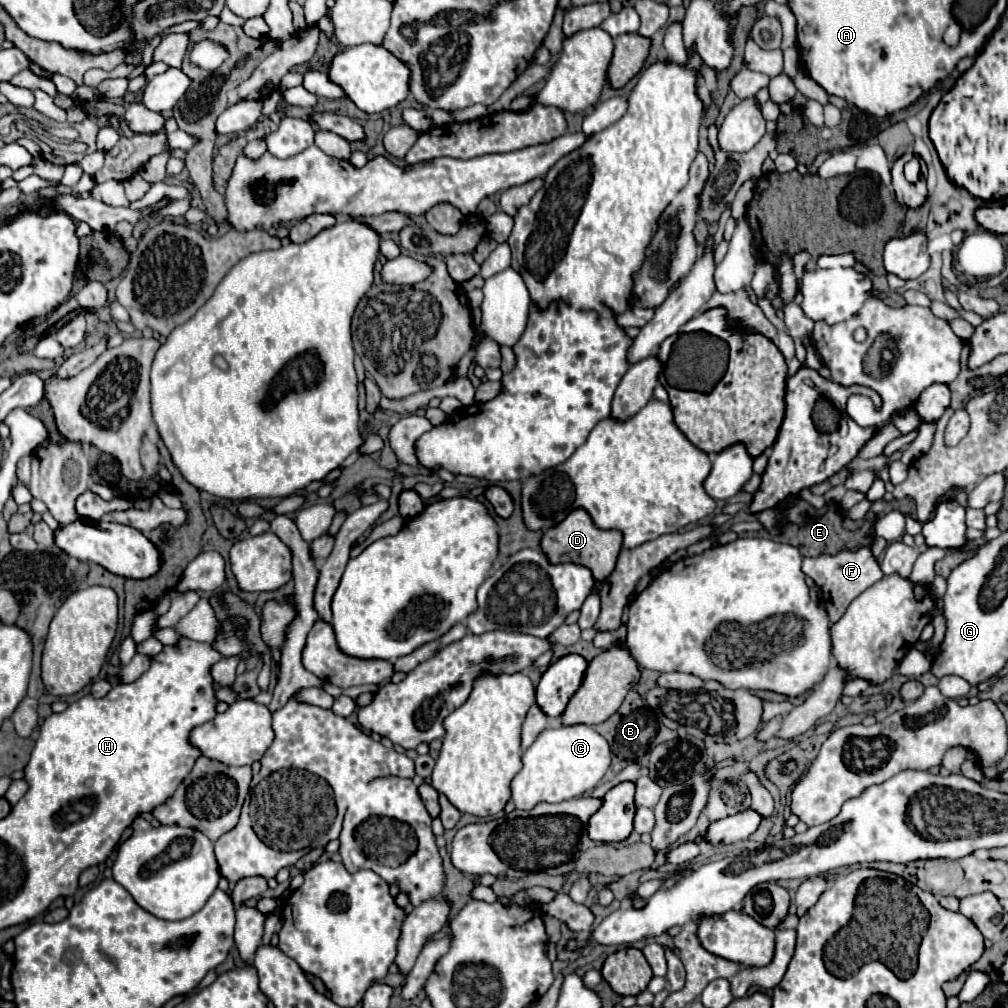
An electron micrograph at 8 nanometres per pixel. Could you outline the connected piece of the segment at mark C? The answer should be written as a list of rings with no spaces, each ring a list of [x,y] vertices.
[[[559,725],[541,731],[521,761],[523,769],[511,781],[511,799],[517,809],[533,809],[541,801],[559,803],[593,791],[611,765],[611,749],[591,725]]]

